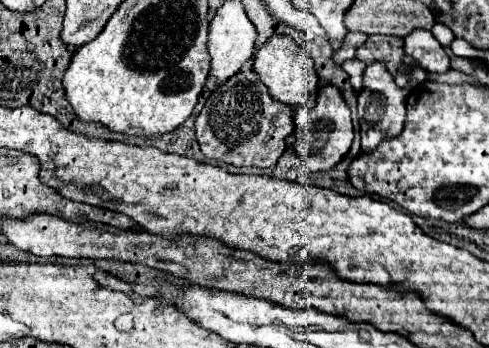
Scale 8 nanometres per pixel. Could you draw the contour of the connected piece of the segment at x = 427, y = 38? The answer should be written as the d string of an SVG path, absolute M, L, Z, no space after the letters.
M413 30L405 36L405 54L411 54L429 72L447 72L451 68L449 54L429 30Z

